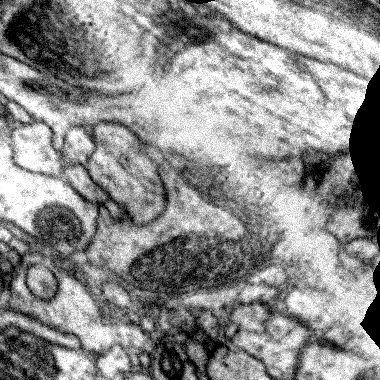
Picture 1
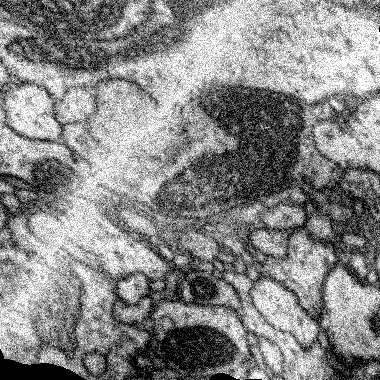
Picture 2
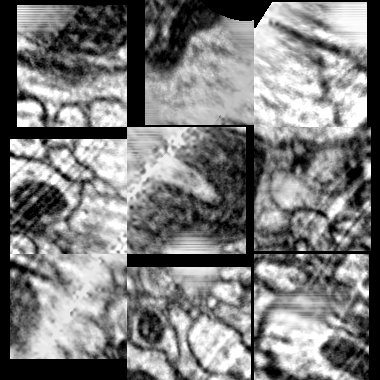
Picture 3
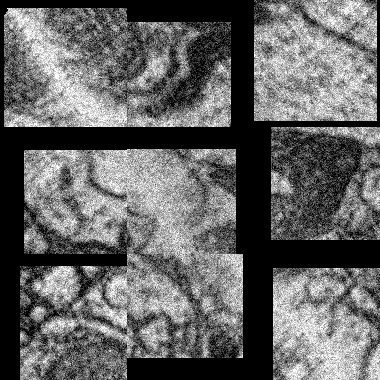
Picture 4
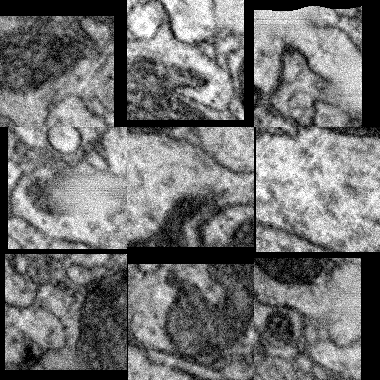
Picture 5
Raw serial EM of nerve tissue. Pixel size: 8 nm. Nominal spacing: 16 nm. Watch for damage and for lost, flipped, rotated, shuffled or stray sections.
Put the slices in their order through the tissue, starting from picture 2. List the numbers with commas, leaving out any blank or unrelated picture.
2, 4, 5, 3, 1

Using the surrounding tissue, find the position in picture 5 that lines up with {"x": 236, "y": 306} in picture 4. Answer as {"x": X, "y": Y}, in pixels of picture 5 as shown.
{"x": 275, "y": 362}

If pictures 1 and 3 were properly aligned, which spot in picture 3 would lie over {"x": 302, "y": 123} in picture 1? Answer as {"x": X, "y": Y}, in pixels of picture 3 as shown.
{"x": 293, "y": 116}

